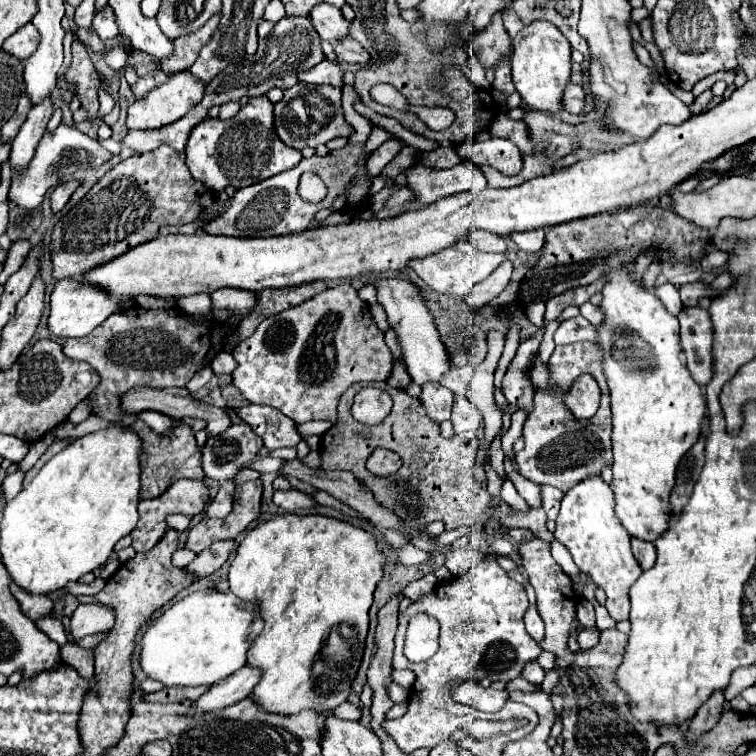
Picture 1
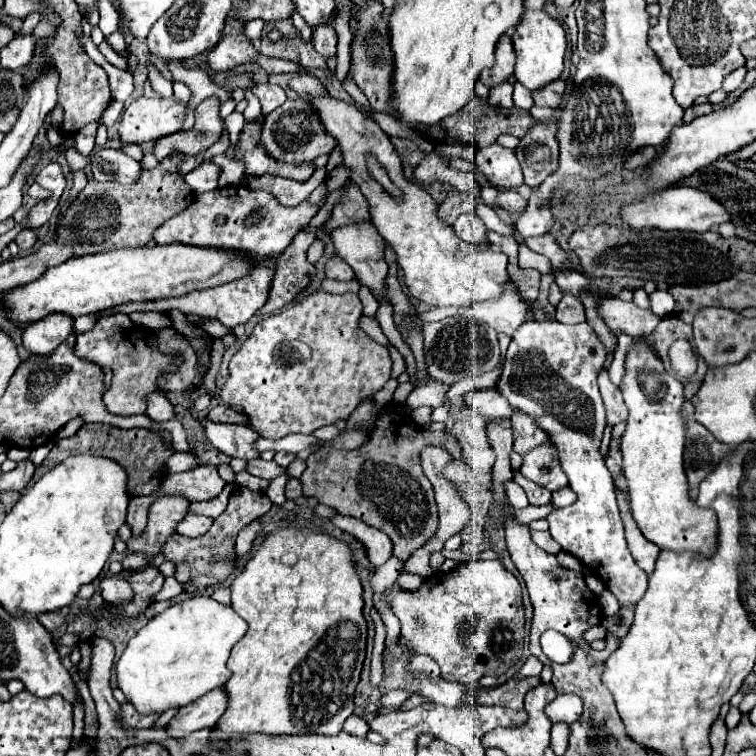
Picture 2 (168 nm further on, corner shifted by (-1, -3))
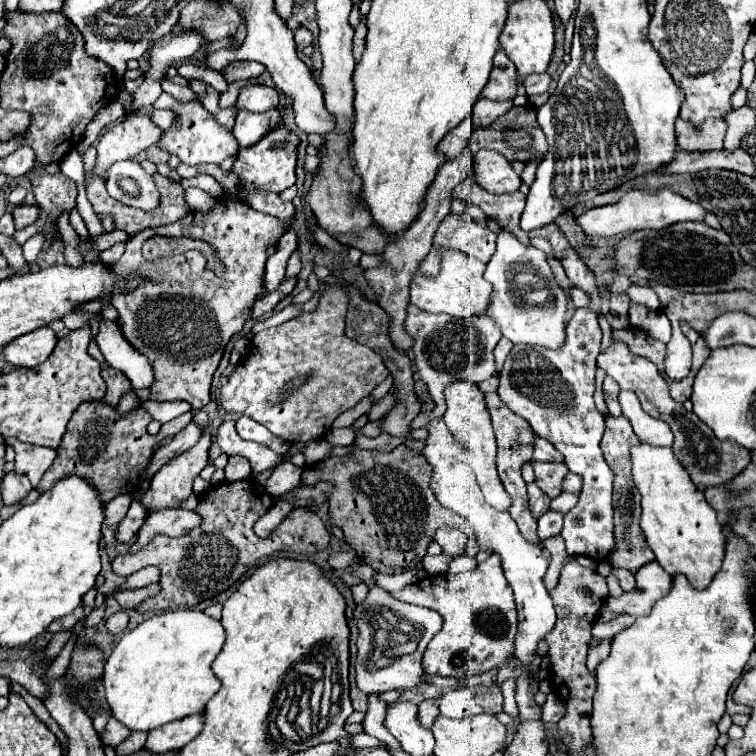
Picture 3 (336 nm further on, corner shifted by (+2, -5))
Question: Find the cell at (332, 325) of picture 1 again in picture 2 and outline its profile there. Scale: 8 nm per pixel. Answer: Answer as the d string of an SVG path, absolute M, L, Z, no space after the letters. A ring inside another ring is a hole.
M315 291L277 315L261 319L233 355L229 363L229 379L223 385L219 399L237 411L243 411L249 417L251 427L265 439L281 439L289 433L313 433L339 419L347 421L347 415L351 415L363 399L373 397L383 389L389 381L393 363L387 347L379 345L359 329L359 317L361 301L357 293L329 295L325 291Z

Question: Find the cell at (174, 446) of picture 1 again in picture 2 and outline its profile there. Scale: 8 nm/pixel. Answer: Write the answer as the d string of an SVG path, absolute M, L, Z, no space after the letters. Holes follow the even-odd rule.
M85 423L73 437L61 439L61 441L55 443L51 453L43 461L43 465L35 469L35 475L33 475L31 483L35 483L39 477L43 477L47 471L51 471L57 463L61 463L63 459L67 459L71 455L101 455L101 457L115 459L119 465L125 467L125 471L127 471L127 489L129 489L129 495L135 497L135 495L151 495L159 489L159 483L165 477L163 465L171 457L171 451L149 429L139 429L139 427L119 429L119 427L109 425L109 423Z

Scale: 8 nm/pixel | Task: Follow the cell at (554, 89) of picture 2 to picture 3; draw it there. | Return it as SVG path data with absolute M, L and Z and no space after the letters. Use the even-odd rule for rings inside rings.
M542 73L542 75L532 75L532 77L526 77L526 79L524 79L526 95L528 95L528 97L534 97L534 95L542 95L542 93L548 93L550 81L552 81L552 77L550 77L548 73Z

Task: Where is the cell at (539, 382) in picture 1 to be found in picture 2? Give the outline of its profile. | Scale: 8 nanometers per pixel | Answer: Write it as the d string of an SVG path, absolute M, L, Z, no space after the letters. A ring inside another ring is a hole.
M531 321L515 331L497 389L515 411L531 415L549 435L559 451L569 487L577 493L577 501L571 507L555 509L547 517L553 539L585 567L595 569L597 577L601 577L621 605L629 605L637 603L647 591L647 575L639 569L627 547L615 485L599 451L607 425L597 387L603 361L605 347L587 323L565 325L559 321Z

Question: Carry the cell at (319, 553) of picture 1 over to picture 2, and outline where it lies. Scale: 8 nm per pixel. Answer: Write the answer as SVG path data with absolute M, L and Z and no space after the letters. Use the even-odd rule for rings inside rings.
M289 527L289 529L277 529L275 533L271 533L271 535L265 539L265 543L263 543L263 545L259 547L259 551L253 555L253 559L245 565L243 573L239 573L239 575L233 579L233 585L231 585L231 607L235 609L237 615L241 615L241 617L249 623L249 631L247 631L245 637L239 639L239 643L231 649L231 655L229 655L229 659L227 659L227 667L231 669L231 677L229 677L229 681L223 685L223 691L227 693L227 711L221 715L221 719L219 719L217 725L215 725L215 731L209 735L209 747L215 747L217 751L229 751L229 749L231 749L231 747L229 747L229 741L231 741L231 739L243 739L243 737L249 735L249 733L263 733L263 735L303 735L303 725L307 727L307 733L334 735L334 725L335 733L341 731L341 725L344 724L345 719L354 712L353 696L360 680L360 673L366 655L366 638L368 634L366 621L363 619L363 613L361 613L361 609L363 609L361 593L363 593L361 581L359 581L359 575L355 573L353 559L351 559L351 549L349 549L347 543L343 543L343 541L339 541L339 539L333 539L333 537L329 537L329 535L323 535L323 533L313 533L313 531L309 531L309 529L293 529L293 527ZM341 621L351 621L351 623L355 623L359 629L358 638L360 638L357 641L356 648L358 656L353 667L351 678L347 684L347 692L345 694L347 699L344 699L343 708L331 718L327 720L323 719L318 724L307 725L305 721L303 721L303 723L295 723L295 721L293 721L293 715L291 715L291 701L289 701L289 697L291 697L291 679L289 679L289 675L291 675L291 671L307 657L307 651L311 651L311 647L317 647L317 643L319 643L321 637L327 633L327 629L331 629L333 625L339 625Z

